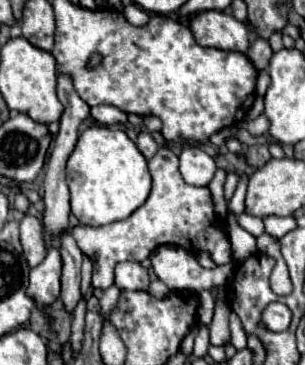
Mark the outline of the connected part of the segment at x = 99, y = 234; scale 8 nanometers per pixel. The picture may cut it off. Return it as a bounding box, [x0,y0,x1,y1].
[72,148,232,290]

